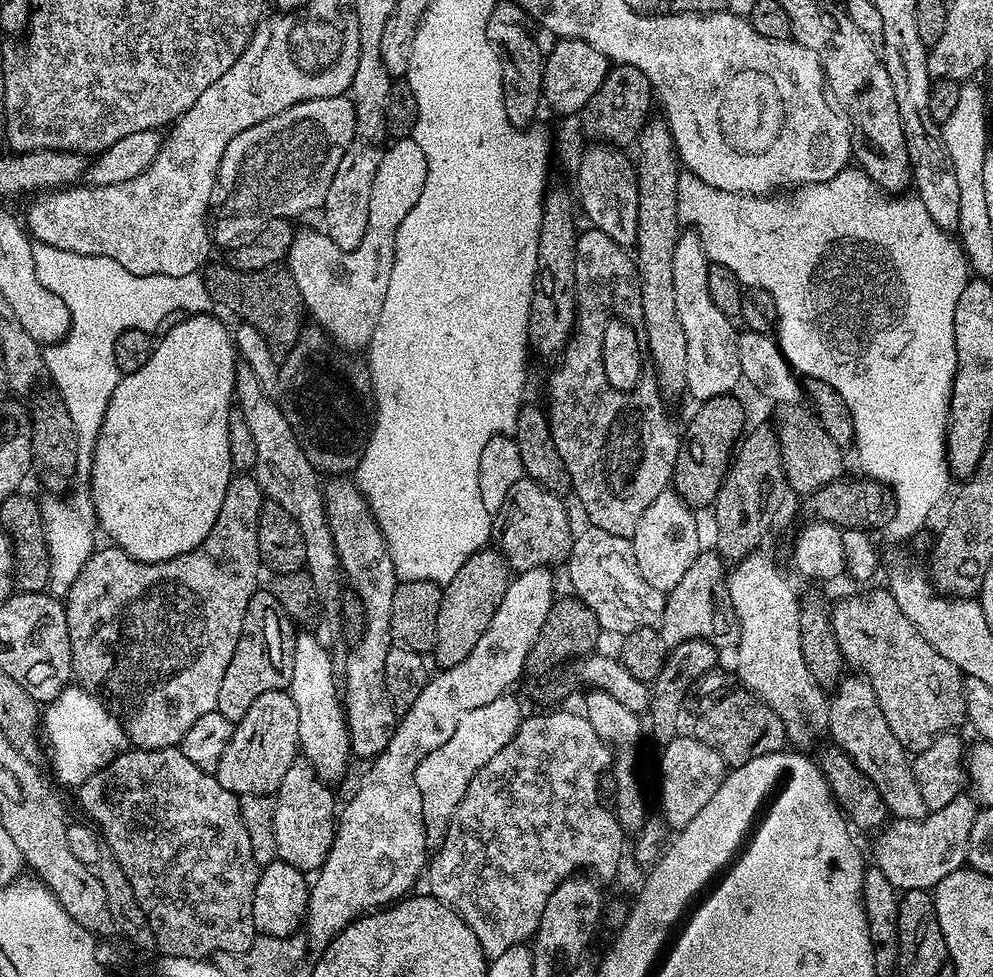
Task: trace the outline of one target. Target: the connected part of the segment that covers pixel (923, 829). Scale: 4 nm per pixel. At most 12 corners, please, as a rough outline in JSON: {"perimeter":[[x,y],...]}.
{"perimeter":[[961,794],[875,833],[897,890],[935,889],[965,867],[977,801]]}

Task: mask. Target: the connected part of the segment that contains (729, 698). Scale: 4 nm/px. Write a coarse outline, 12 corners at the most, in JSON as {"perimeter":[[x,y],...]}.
{"perimeter":[[725,692],[690,728],[728,766],[783,753],[782,718]]}

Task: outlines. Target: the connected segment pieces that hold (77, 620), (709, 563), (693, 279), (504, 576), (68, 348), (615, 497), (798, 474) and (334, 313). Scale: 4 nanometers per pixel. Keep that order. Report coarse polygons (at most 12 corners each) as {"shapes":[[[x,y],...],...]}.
{"shapes":[[[255,475],[197,548],[97,547],[64,609],[75,679],[138,748],[216,711],[261,587]],[[702,550],[666,597],[661,645],[735,649],[726,562]],[[699,236],[674,246],[686,392],[735,393],[738,328],[714,306]],[[481,550],[443,585],[436,668],[458,666],[510,583],[499,551]],[[37,243],[38,282],[72,315],[43,349],[81,457],[96,451],[126,330],[208,314],[205,277],[135,276]],[[548,380],[587,523],[631,538],[682,436],[659,391]],[[782,404],[776,437],[789,489],[814,494],[845,475],[811,408]],[[411,138],[384,148],[362,242],[297,231],[286,267],[317,325],[367,349],[402,218],[426,186]]]}

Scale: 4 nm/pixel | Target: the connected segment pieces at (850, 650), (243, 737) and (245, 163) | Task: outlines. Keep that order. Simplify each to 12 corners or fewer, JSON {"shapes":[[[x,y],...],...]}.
{"shapes":[[[891,591],[833,603],[905,752],[964,724],[965,677]],[[262,694],[214,773],[237,797],[274,794],[297,760],[298,706]],[[347,95],[230,138],[215,243],[323,205],[354,138]]]}

